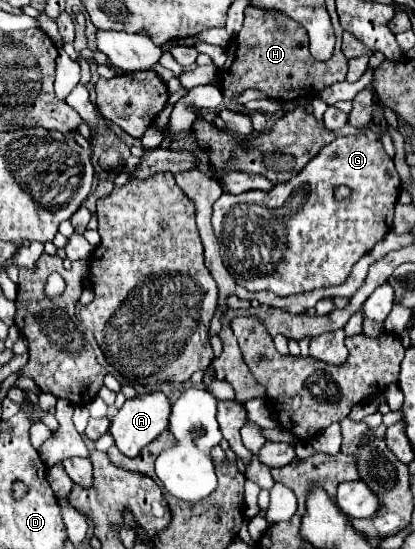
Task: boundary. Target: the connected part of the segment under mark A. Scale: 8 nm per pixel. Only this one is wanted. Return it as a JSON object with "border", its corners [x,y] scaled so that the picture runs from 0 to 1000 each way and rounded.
{"border":[[[369,714],[354,721],[330,721],[306,729],[296,743],[272,758],[263,791],[277,798],[277,812],[311,834],[325,834],[354,809],[364,809],[393,783],[407,776],[407,750],[412,736],[393,714]]]}

